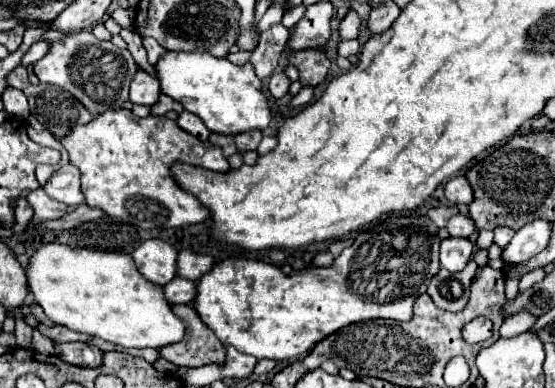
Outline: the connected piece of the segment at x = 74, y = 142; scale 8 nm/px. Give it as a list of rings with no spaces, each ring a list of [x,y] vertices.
[[[127,109],[101,113],[91,119],[91,123],[75,127],[61,143],[69,153],[69,161],[81,171],[81,191],[87,205],[141,229],[171,229],[197,225],[209,219],[209,209],[175,183],[171,175],[175,163],[205,167],[219,173],[231,171],[219,147],[187,135],[167,117],[149,115],[141,123]]]

